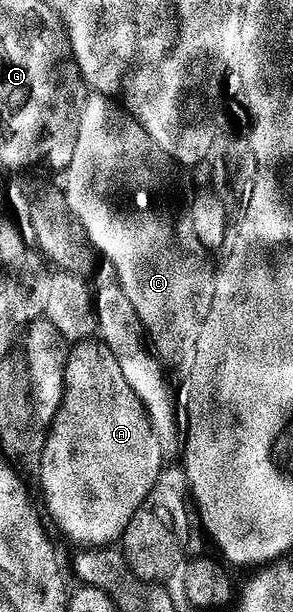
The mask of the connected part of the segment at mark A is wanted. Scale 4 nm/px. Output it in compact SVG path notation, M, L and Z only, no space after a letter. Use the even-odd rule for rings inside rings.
M98 338L89 340L79 340L70 349L70 357L66 363L65 370L65 394L62 396L62 404L58 408L57 415L50 427L50 433L46 436L46 445L42 447L38 464L38 478L42 482L42 490L46 498L46 508L50 511L51 516L56 520L57 526L65 530L70 537L84 546L110 546L115 542L121 541L122 531L128 526L132 514L136 514L136 506L148 498L148 490L159 483L158 474L162 470L164 457L160 450L160 442L156 442L156 434L152 432L152 422L137 394L128 386L123 372L120 370L120 362L116 362L116 354L108 350L108 346Z

